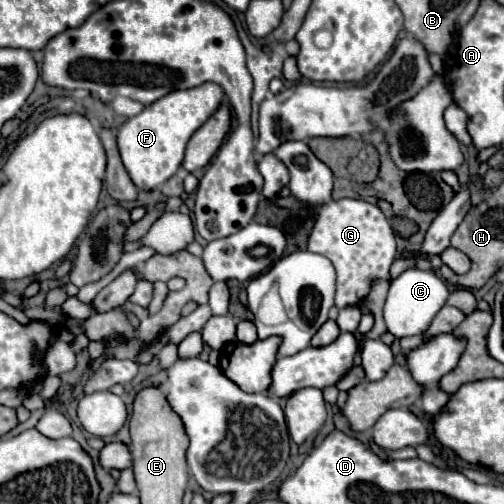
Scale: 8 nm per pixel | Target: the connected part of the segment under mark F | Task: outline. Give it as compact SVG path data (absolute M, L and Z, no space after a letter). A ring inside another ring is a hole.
M214 82L190 90L174 90L154 104L146 106L138 116L126 120L118 128L118 150L132 182L140 190L154 190L172 178L184 160L184 148L190 136L216 112L224 100L224 90Z

